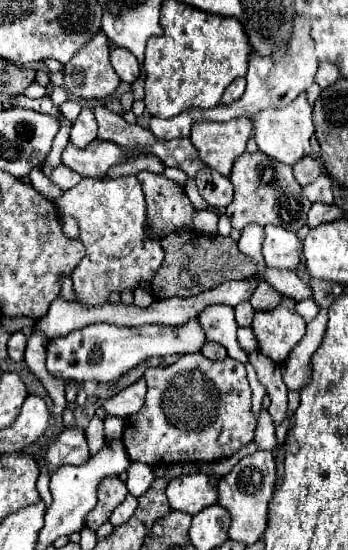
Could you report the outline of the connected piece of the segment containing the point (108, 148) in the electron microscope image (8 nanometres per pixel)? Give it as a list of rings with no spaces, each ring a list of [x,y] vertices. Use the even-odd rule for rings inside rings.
[[[94,139],[86,149],[76,149],[74,145],[68,145],[62,153],[62,163],[66,167],[70,167],[72,171],[80,173],[82,177],[100,179],[100,177],[106,177],[110,167],[120,165],[140,153],[150,155],[150,151],[146,151],[146,149],[126,151],[120,145],[114,145],[112,141]]]

